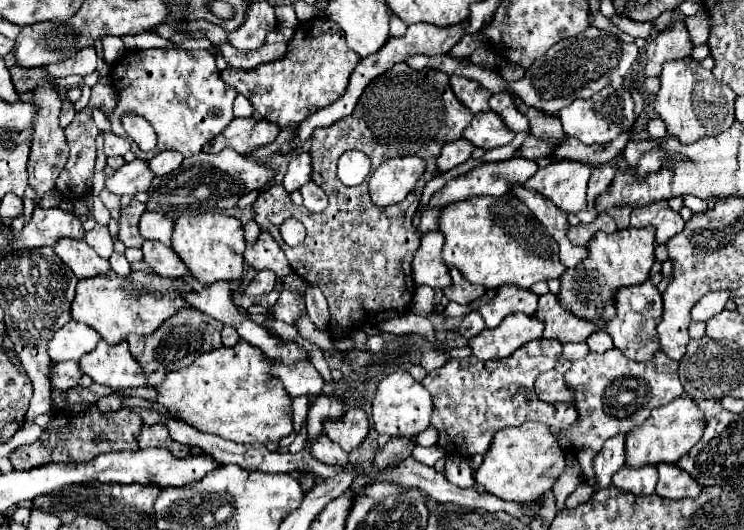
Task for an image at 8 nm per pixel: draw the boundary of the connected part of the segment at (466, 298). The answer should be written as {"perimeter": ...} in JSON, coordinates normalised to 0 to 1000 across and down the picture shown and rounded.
{"perimeter":[[[606,506],[606,525],[609,525],[609,536],[603,543],[595,543],[595,555],[609,570],[630,574],[652,551],[652,543],[644,543],[641,536],[633,536],[633,532],[622,528],[622,517],[614,506]]]}

